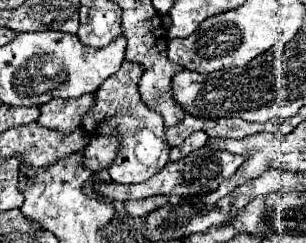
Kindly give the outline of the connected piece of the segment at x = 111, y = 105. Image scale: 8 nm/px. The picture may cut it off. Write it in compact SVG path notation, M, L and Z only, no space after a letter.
M125 60L119 68L117 74L107 78L99 90L97 90L97 104L87 112L87 116L81 122L81 128L87 130L87 134L119 134L121 138L121 150L109 166L111 180L117 184L135 184L135 182L145 182L153 174L157 174L167 162L169 162L169 150L171 146L165 140L165 130L163 130L163 118L161 114L149 110L137 90L137 82L141 78L143 70L135 62Z

